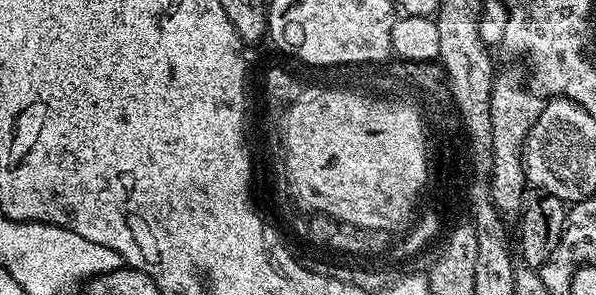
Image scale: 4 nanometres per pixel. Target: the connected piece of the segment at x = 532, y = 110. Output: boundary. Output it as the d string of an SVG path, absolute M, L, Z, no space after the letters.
M506 70L497 75L490 97L490 115L492 116L492 163L490 166L490 199L502 216L521 211L522 195L528 189L526 180L526 165L522 162L522 147L526 137L540 116L543 99L529 94L522 78L514 70Z

